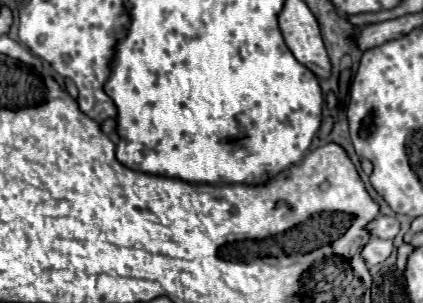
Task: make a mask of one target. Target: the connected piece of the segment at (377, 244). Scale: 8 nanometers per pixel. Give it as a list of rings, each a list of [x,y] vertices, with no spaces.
[[[372,238],[364,250],[362,250],[362,256],[366,260],[368,266],[376,266],[376,264],[382,264],[392,252],[394,252],[394,242],[392,240],[382,240],[382,238]]]

